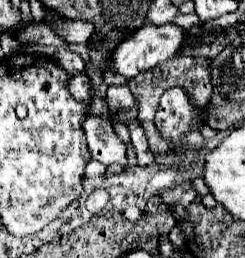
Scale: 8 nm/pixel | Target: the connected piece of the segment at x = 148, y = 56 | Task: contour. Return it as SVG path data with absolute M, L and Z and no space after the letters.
M146 23L140 31L136 31L136 35L132 35L132 39L126 39L120 47L116 47L110 69L126 79L132 79L138 73L144 73L174 57L182 49L184 35L186 31L174 23Z

